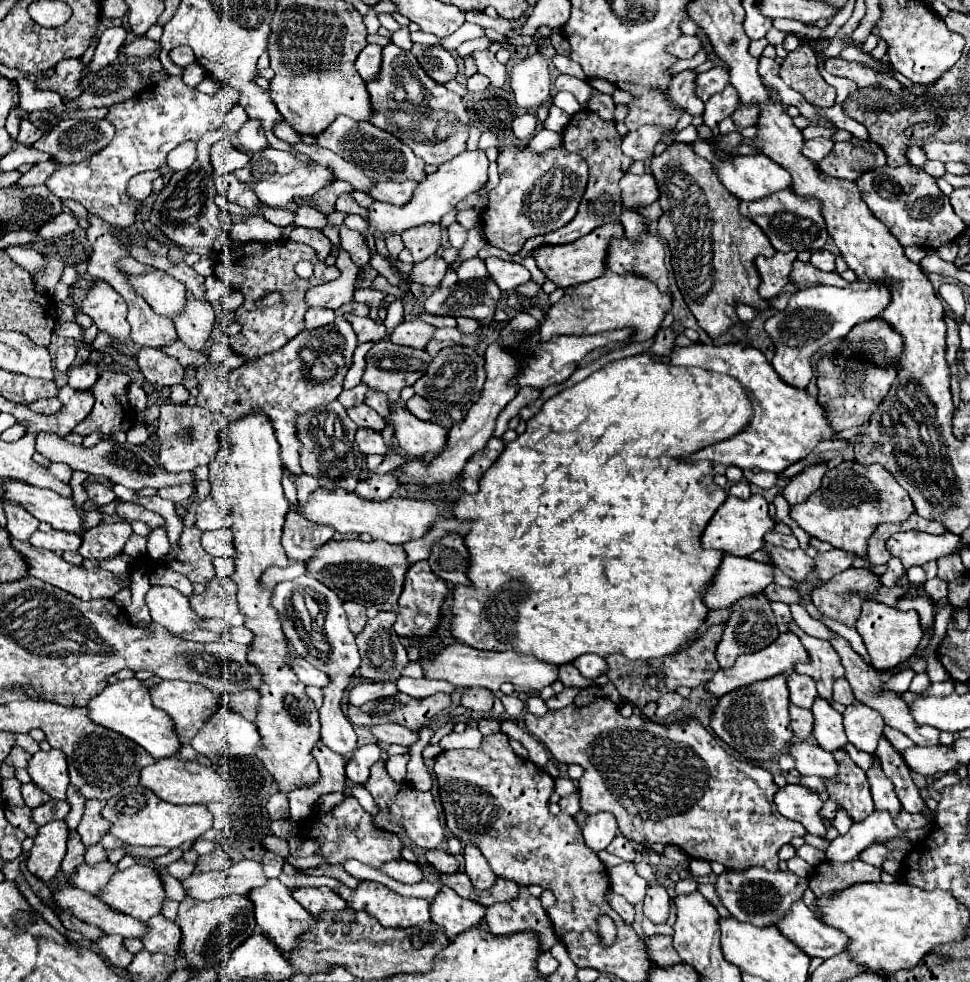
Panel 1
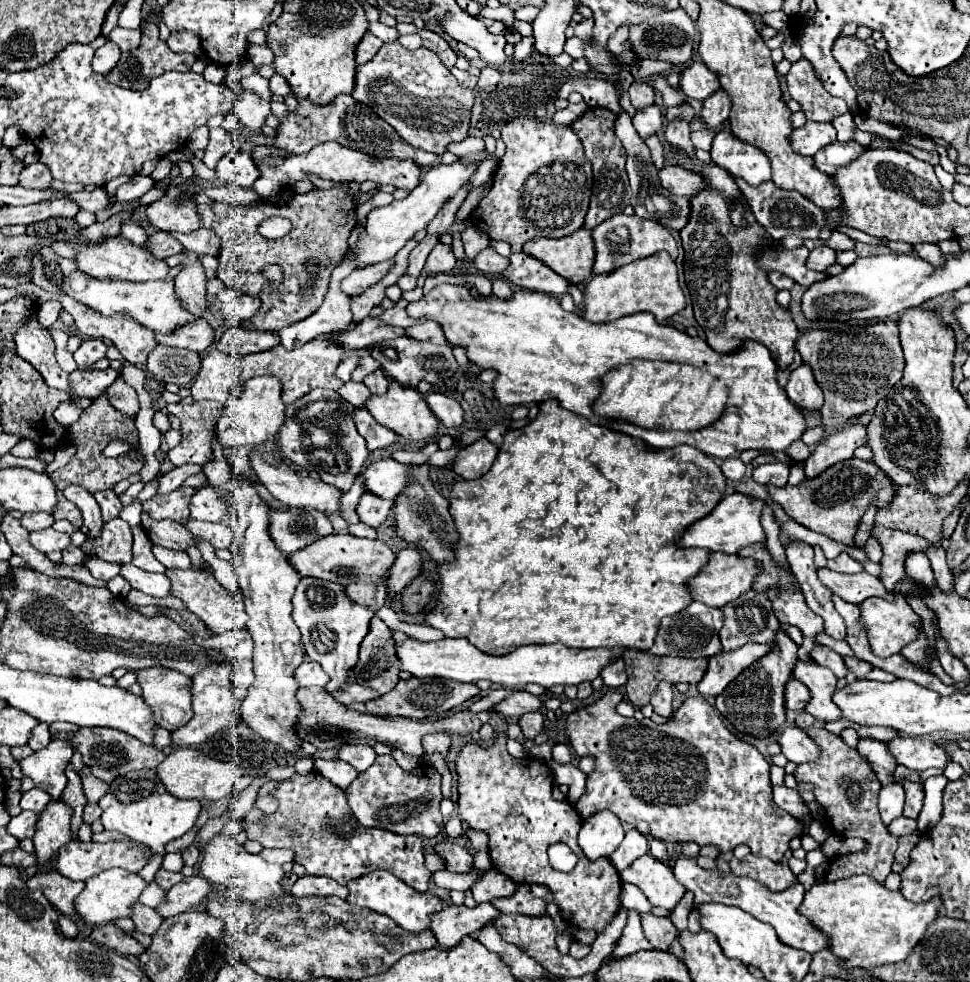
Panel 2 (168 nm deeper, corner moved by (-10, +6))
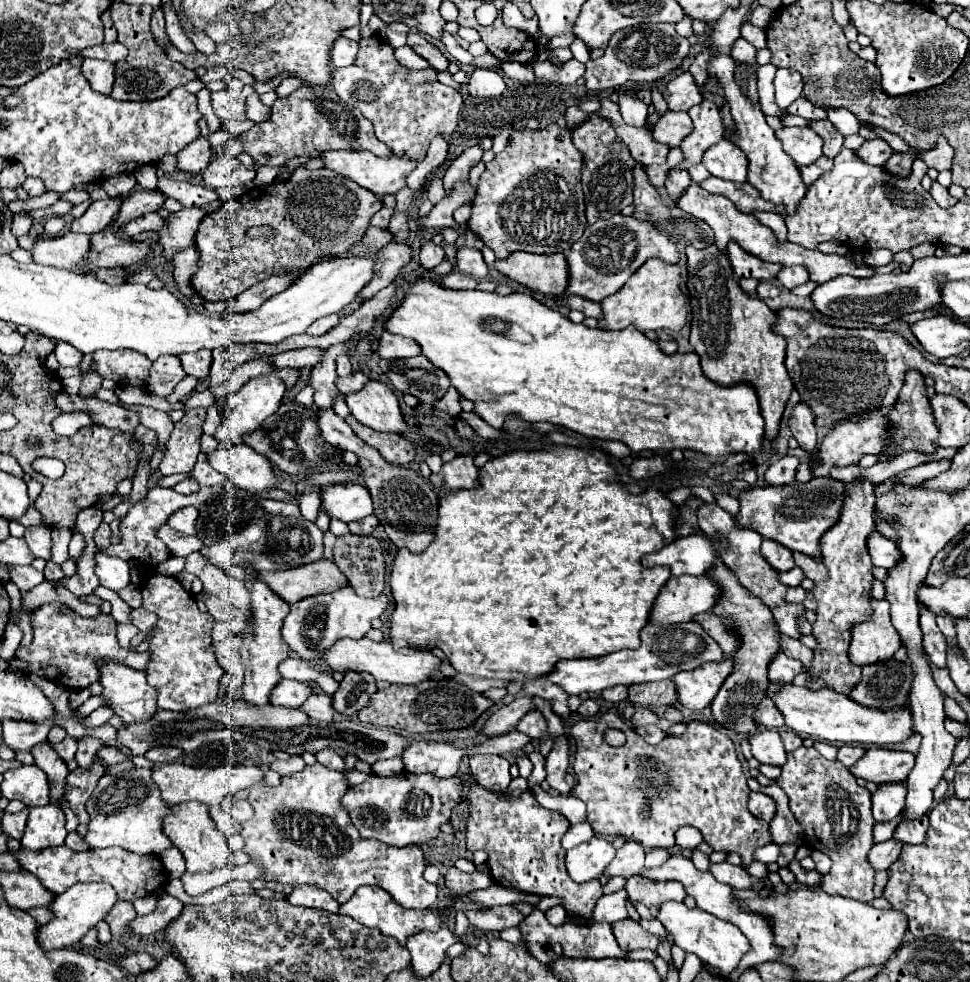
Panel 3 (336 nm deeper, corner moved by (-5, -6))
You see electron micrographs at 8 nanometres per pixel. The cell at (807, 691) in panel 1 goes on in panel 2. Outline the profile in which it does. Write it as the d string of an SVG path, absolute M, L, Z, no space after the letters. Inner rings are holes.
M787 680L785 684L785 708L791 712L801 712L805 710L809 700L809 692L807 688L803 688L803 684L799 684L799 680Z

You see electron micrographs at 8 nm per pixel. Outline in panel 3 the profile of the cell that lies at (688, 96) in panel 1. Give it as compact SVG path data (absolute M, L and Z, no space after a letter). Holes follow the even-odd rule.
M672 168L666 176L666 190L676 200L690 186L690 182L692 182L692 178L688 172L682 172L680 168Z

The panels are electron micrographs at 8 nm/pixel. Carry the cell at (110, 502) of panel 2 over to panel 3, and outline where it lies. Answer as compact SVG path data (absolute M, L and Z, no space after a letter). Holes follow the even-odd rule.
M102 522L98 526L98 530L94 532L94 540L96 540L96 546L98 550L104 550L110 546L110 526L106 522Z

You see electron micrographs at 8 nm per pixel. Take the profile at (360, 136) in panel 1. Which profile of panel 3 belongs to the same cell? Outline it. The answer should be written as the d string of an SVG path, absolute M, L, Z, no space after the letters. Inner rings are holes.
M332 86L328 88L298 88L288 98L276 100L270 120L256 124L252 130L240 134L244 152L250 154L260 166L284 166L286 162L306 156L314 150L366 150L376 156L392 156L392 150L384 146L376 136L370 120L358 112L358 108L344 104Z

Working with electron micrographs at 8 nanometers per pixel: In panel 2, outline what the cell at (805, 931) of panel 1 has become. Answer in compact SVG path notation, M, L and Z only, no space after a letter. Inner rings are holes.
M679 856L675 862L675 878L695 894L695 902L705 904L705 902L721 902L721 904L729 904L729 906L739 906L741 910L749 912L753 918L771 924L779 936L779 940L791 948L797 950L805 950L809 954L819 952L823 948L827 948L827 938L823 936L823 932L819 932L813 924L809 924L809 920L805 916L799 916L797 908L803 900L803 892L805 888L801 884L787 888L783 892L771 892L765 884L759 884L757 880L749 878L749 876L735 876L735 874L727 874L723 876L719 870L705 870L697 864L695 858L689 856Z

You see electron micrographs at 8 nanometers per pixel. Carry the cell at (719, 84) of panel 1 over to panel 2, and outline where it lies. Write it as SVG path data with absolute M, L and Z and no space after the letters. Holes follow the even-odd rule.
M697 60L681 70L679 88L683 88L683 92L693 100L705 100L719 88L719 76Z

